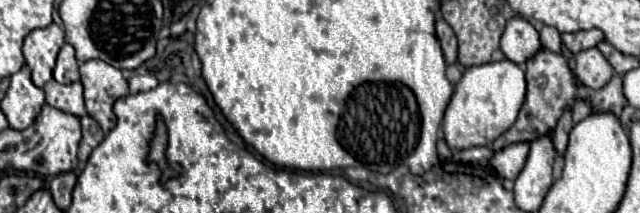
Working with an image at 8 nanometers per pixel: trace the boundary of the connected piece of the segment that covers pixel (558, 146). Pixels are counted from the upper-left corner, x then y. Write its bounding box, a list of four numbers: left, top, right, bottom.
[551,109,573,155]

